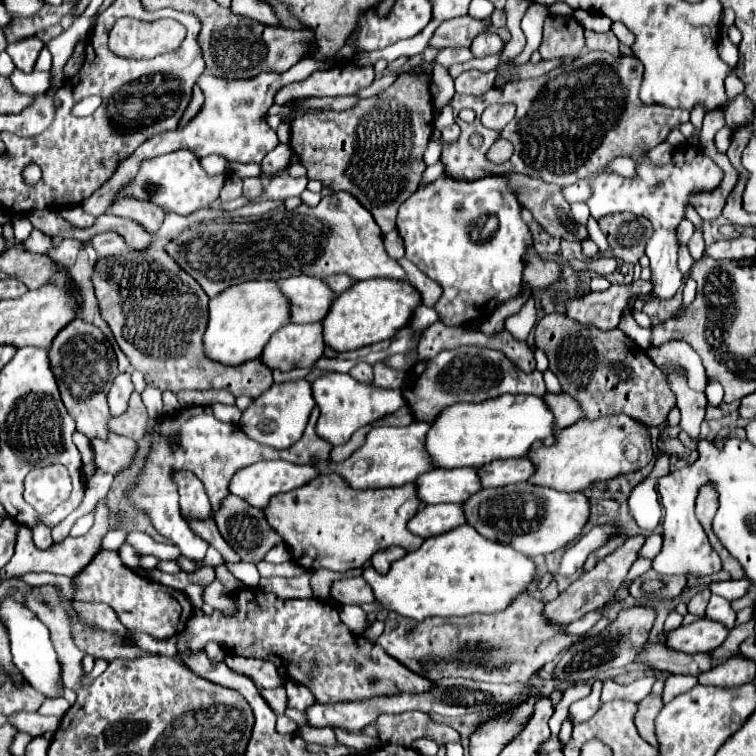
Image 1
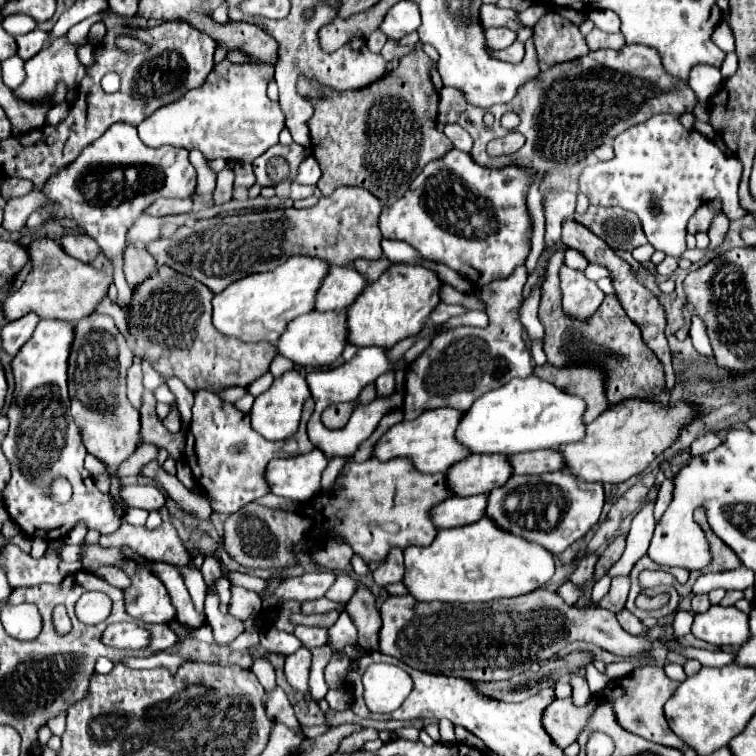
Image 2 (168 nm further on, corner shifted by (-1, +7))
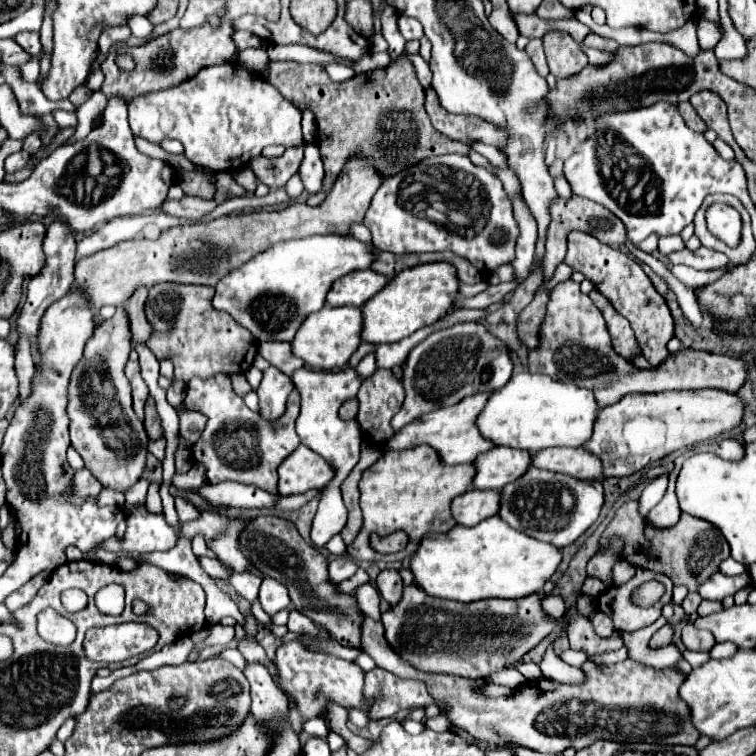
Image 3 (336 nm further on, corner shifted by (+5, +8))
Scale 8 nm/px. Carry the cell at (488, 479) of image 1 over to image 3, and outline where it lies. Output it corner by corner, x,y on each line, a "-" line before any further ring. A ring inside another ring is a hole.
552,447
546,451
538,451
532,455
532,465
576,479
604,479
600,461
588,451
584,451
584,447

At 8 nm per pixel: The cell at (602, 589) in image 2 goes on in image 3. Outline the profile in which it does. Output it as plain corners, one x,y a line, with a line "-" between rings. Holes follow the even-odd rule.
585,594
578,596
576,601
576,607
578,609
578,613
589,617
589,614
591,614
596,607
594,601
595,601
594,598
587,596

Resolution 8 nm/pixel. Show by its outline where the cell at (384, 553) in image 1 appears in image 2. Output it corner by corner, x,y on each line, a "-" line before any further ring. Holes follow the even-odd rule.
392,550
390,556
388,556
388,562
380,564
376,570
374,570
374,582
378,586
388,586
388,584
394,584
394,582
400,582
404,576
404,562
402,562
402,550

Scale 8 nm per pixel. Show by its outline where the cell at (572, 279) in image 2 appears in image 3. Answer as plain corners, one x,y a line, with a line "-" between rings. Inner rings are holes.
566,279
566,281
558,283
558,287
552,289
548,313
546,313
546,319
542,323
542,347
532,349
528,355
530,373
544,373
544,375
552,377
554,381
574,383
578,387
586,387
586,389
594,391
594,399
598,399
600,409
618,403
626,393
658,393
658,391
668,391
668,389
702,389
702,387
738,393
742,389
742,385
748,381
748,367
752,363
754,363
754,359
750,359
750,355
744,355
742,359
734,359
728,355
714,355
714,353
706,353
706,351
680,349
676,355
670,355
656,369
650,369
650,371
636,369
630,361
626,361
624,357
614,353
602,313
590,301
590,297
580,291
580,285
574,283
572,279

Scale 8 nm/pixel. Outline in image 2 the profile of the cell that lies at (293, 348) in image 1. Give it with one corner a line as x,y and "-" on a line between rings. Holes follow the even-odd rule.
310,312
304,316
298,316
296,320
292,320
292,324
288,324
284,336
280,336
278,340
278,352
292,360
298,362
302,366
310,366
310,368
318,368
318,366
330,366
332,362
336,362
342,352
344,346
348,344
348,316
346,312

